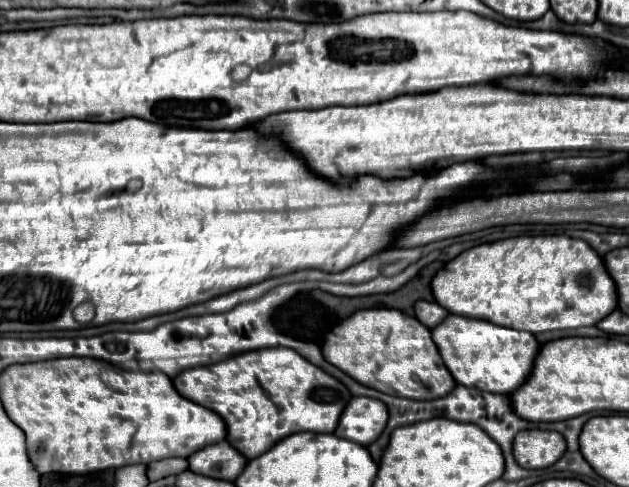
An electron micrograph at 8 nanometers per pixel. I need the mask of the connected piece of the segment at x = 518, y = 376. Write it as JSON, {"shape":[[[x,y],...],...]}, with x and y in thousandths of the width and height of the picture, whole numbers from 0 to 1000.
{"shape":[[[714,643],[704,663],[685,676],[688,700],[698,717],[704,749],[723,778],[739,795],[758,795],[784,807],[816,807],[841,774],[847,741],[857,721],[857,704],[838,680],[819,680],[809,671],[784,667],[771,655],[752,655]]]}

